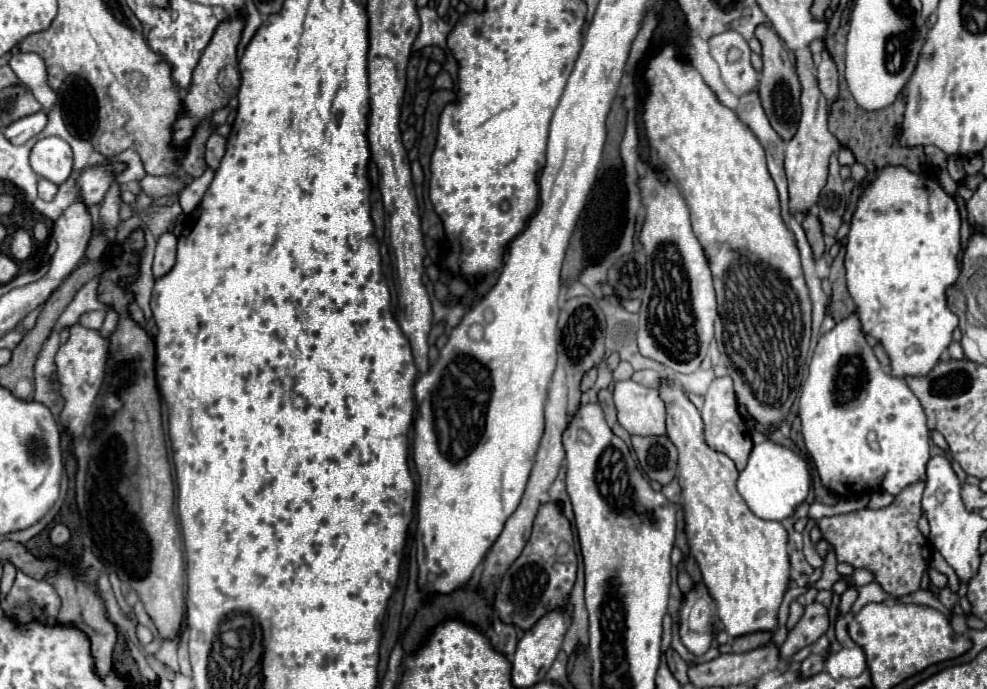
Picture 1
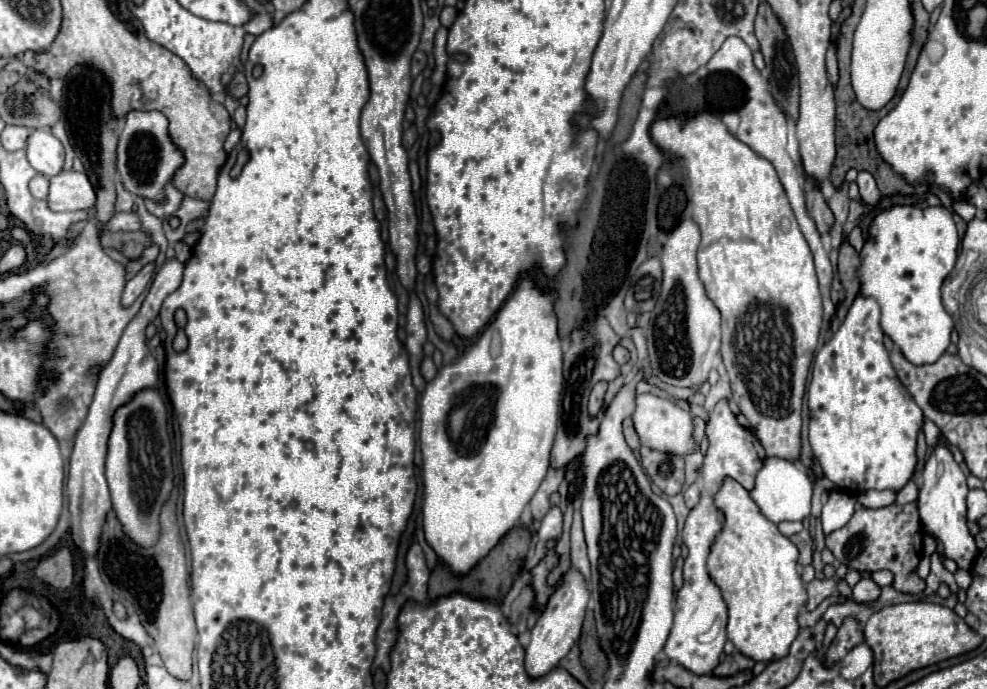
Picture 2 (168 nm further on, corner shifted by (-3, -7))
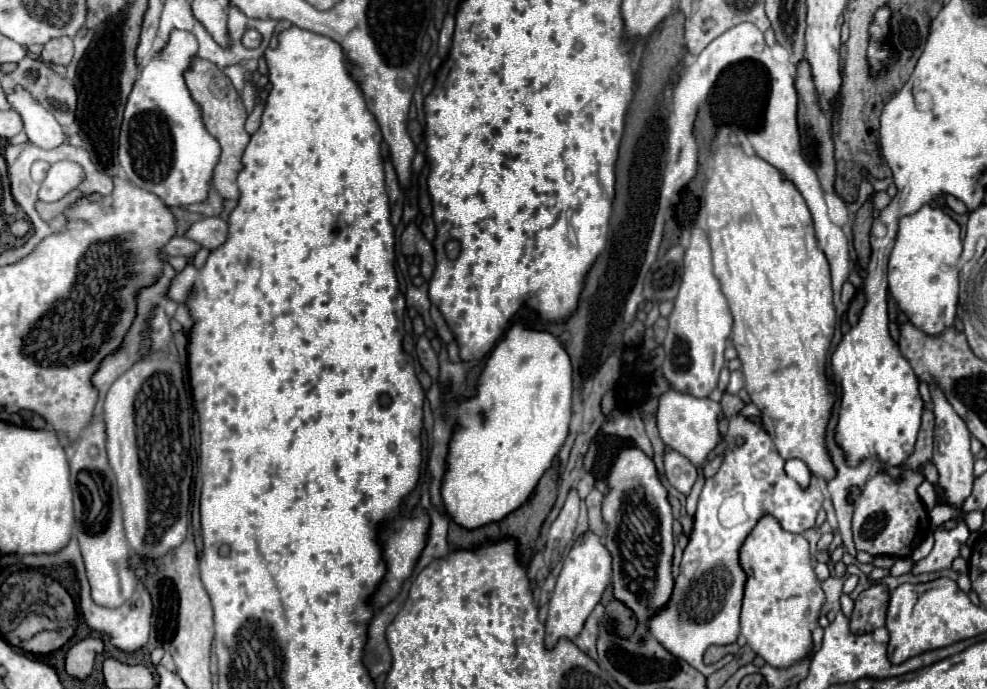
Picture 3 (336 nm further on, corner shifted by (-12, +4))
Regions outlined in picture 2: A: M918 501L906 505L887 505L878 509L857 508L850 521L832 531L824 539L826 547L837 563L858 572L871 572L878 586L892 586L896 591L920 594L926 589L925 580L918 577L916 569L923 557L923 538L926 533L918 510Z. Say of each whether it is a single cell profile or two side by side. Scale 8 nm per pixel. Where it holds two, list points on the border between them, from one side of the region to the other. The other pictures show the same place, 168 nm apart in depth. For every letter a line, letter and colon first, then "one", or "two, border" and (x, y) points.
A: two, border (871, 572), (881, 568), (889, 570), (893, 575), (891, 585)

